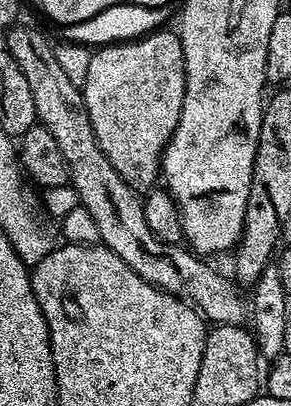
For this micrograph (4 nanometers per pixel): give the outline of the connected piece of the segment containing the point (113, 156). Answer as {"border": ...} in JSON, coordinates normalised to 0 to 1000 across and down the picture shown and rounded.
{"border":[[[546,71],[447,103],[340,113],[309,138],[302,190],[275,209],[357,387],[464,466],[515,466],[546,448],[557,379],[584,355],[632,259],[632,121],[608,84],[577,74]]]}

